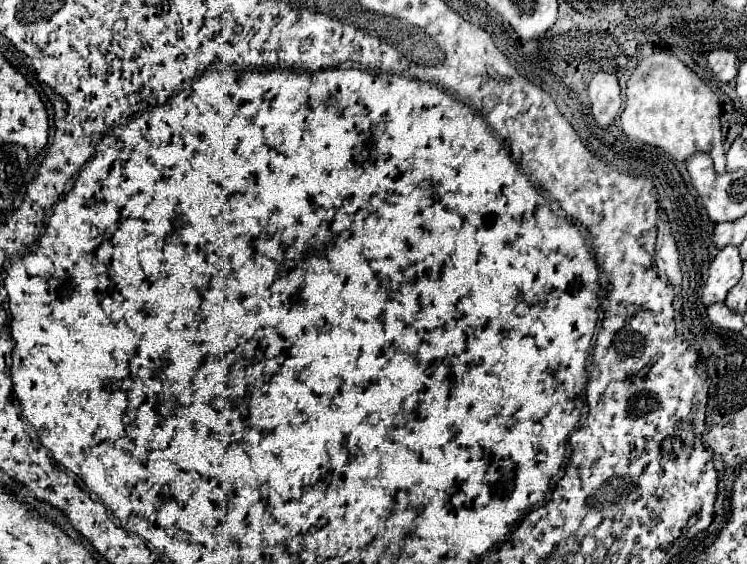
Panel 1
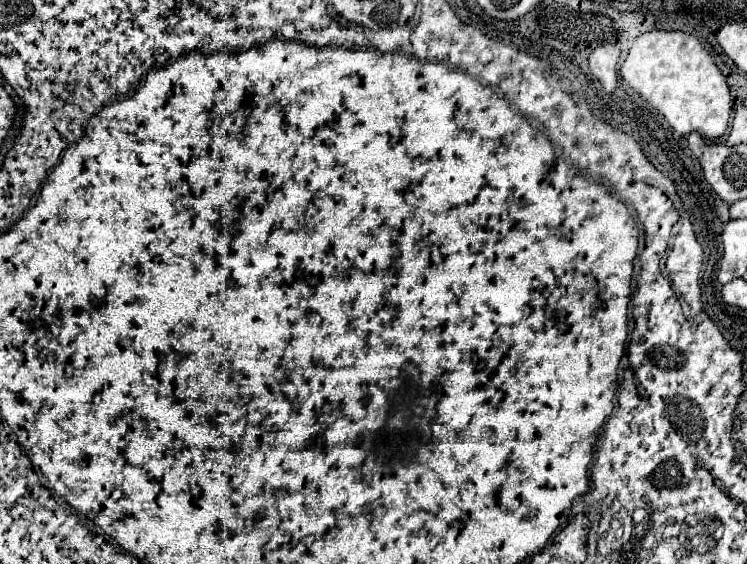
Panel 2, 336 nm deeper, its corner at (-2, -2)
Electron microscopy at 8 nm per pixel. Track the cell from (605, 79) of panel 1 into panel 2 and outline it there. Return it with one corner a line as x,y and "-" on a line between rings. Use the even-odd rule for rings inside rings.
599,45
589,55
591,73
601,81
607,93
613,93
617,87
617,63
619,63
621,49
617,45

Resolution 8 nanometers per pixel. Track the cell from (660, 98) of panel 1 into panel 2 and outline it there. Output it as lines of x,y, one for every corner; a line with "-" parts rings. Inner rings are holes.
647,31
641,33
621,65
621,75
631,89
647,99
679,135
699,131
707,139
717,139
725,133
731,113
729,85
715,65
715,59
701,41
685,31

